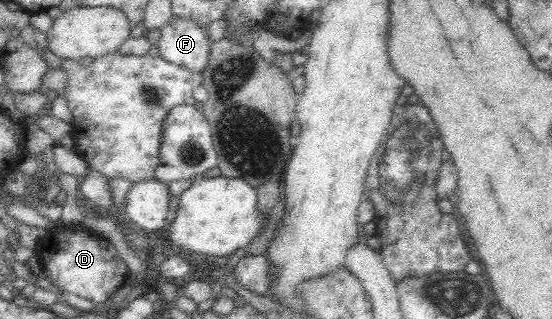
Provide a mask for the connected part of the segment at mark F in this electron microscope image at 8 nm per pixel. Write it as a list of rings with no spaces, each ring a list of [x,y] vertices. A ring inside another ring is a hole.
[[[172,17],[161,29],[161,36],[157,40],[156,47],[160,51],[160,57],[171,64],[186,68],[188,70],[202,73],[208,65],[208,56],[212,44],[208,41],[208,32],[204,25],[182,17]]]

